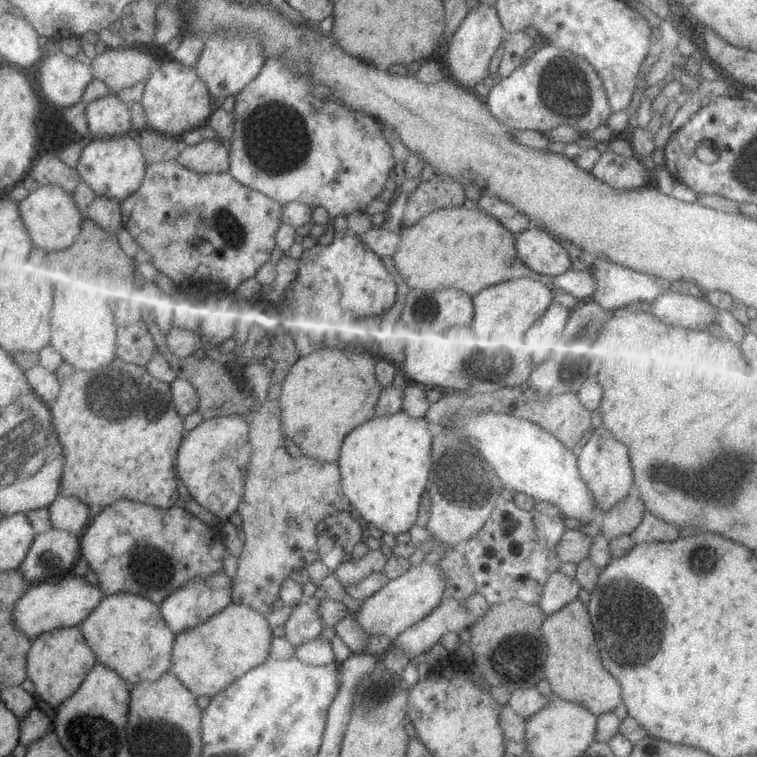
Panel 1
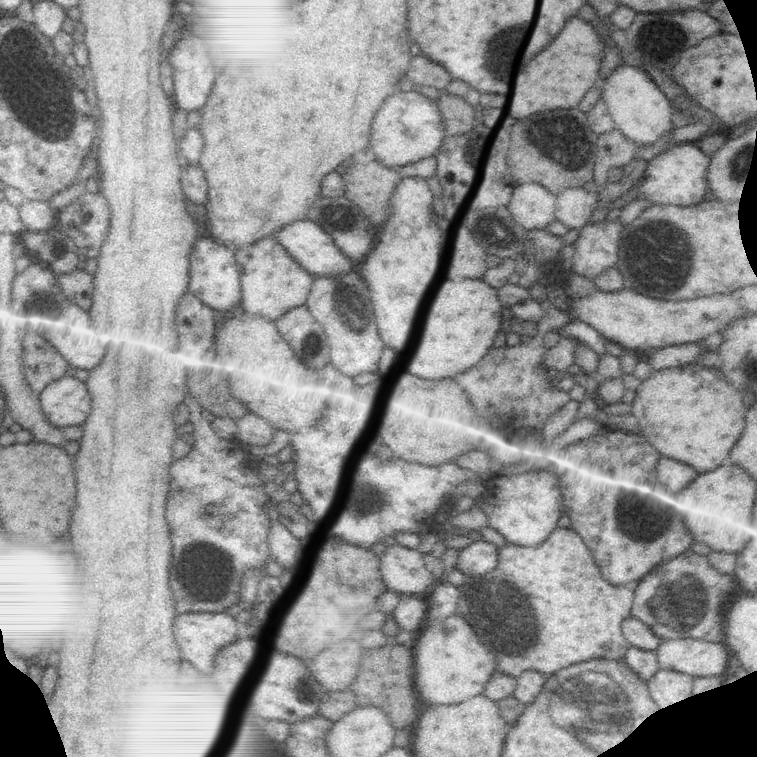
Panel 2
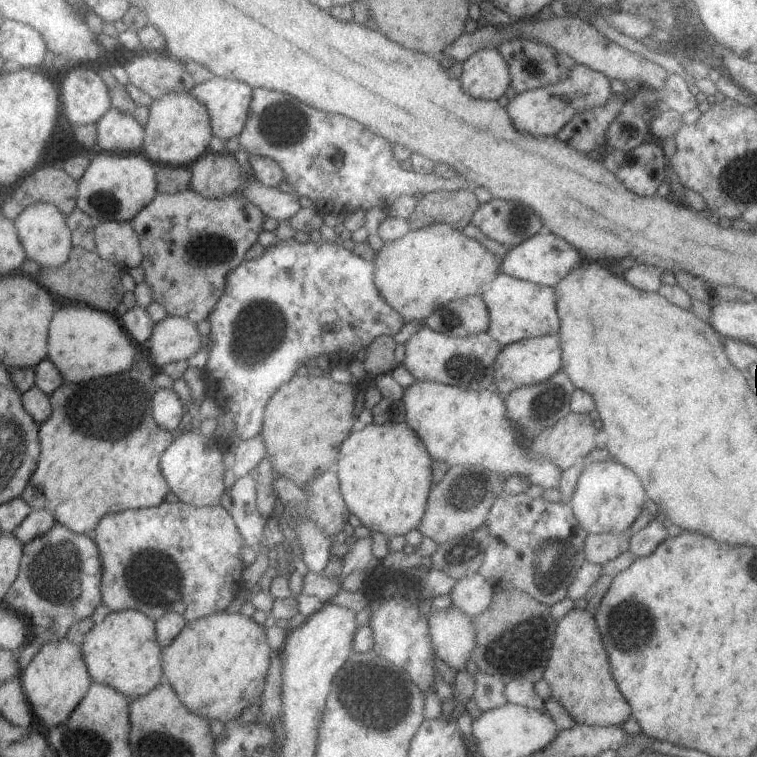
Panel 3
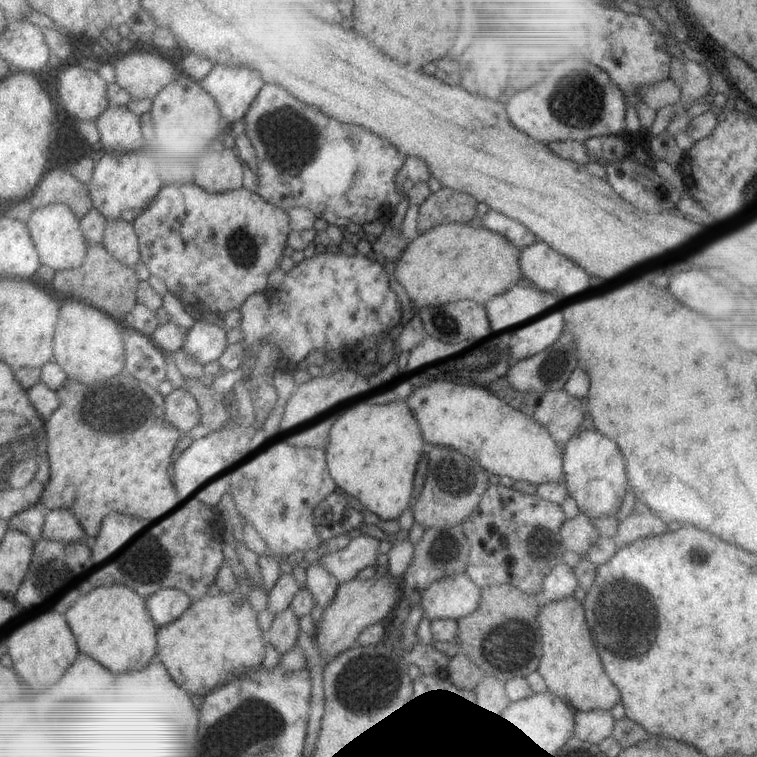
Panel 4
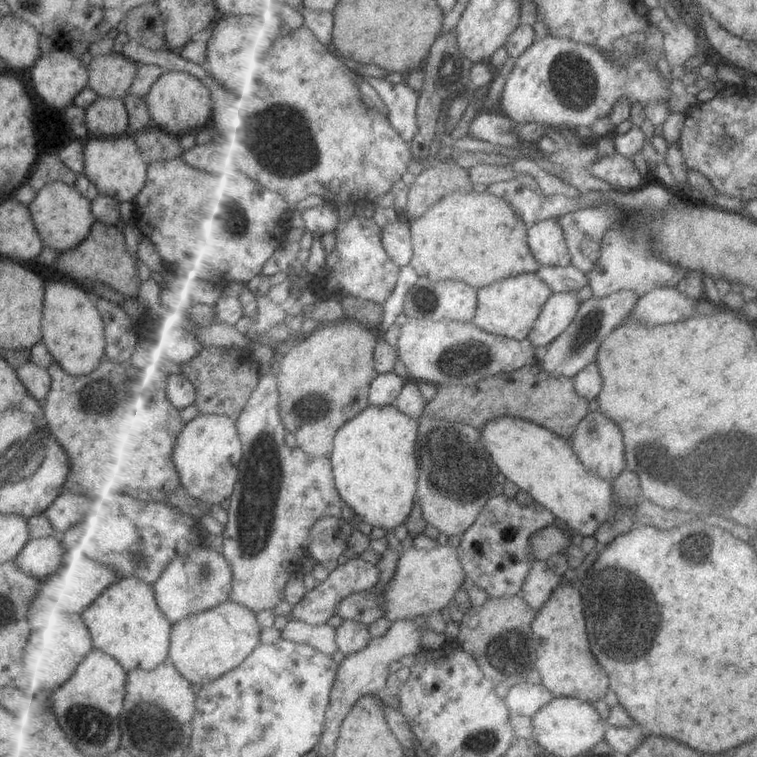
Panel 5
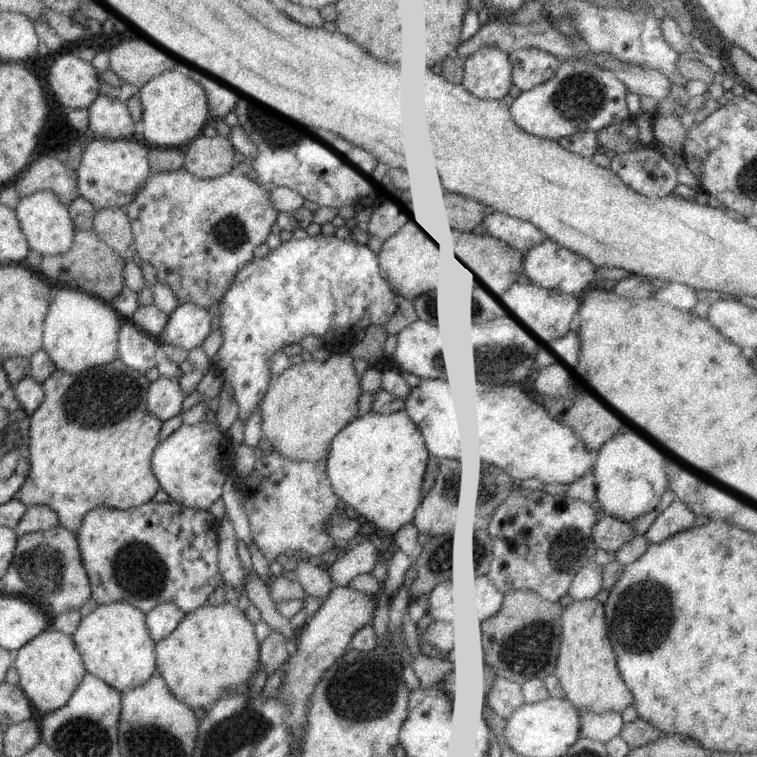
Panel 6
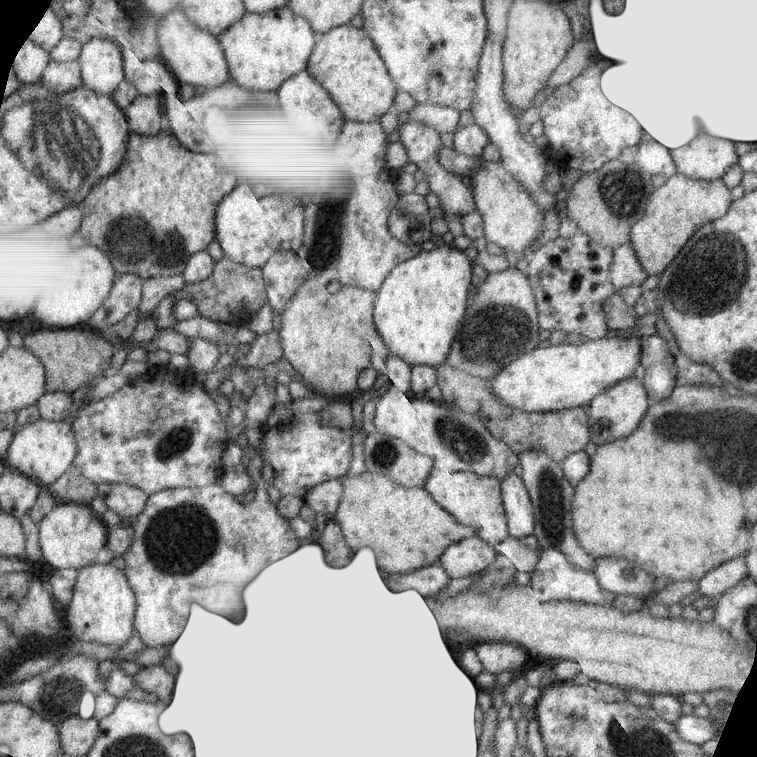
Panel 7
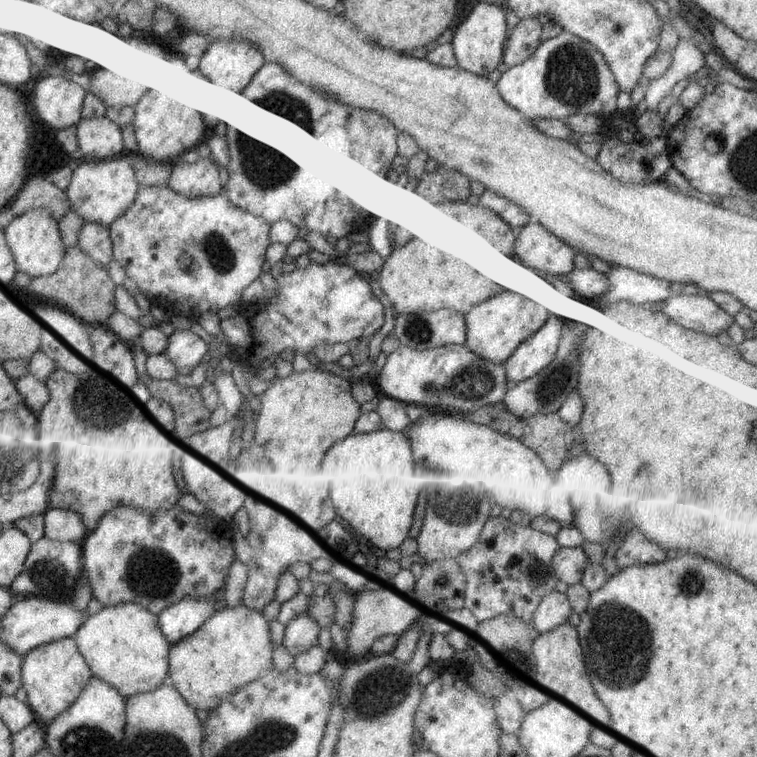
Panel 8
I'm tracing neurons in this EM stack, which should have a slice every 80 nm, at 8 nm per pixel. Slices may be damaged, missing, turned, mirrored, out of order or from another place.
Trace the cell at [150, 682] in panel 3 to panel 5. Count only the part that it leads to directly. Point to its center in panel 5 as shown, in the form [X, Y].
[125, 622]

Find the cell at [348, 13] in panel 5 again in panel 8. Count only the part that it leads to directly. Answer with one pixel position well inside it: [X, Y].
[402, 4]

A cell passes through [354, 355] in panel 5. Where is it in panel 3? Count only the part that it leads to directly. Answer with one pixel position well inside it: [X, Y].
[307, 418]

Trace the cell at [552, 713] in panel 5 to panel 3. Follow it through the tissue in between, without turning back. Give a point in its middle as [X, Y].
[509, 733]

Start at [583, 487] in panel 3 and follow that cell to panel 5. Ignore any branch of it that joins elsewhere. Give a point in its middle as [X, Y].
[598, 443]

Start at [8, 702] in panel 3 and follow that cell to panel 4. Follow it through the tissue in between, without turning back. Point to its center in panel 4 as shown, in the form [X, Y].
[1, 684]

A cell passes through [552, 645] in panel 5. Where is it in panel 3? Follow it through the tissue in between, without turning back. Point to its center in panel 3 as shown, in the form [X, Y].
[578, 671]

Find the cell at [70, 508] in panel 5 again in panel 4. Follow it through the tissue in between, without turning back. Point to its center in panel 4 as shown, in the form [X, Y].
[60, 526]

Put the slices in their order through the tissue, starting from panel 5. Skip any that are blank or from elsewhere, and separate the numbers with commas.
5, 7, 1, 8, 4, 6, 2, 3

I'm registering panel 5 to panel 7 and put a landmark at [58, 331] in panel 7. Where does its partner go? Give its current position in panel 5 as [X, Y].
[78, 284]

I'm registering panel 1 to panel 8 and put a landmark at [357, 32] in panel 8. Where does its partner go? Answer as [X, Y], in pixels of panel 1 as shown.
[351, 43]

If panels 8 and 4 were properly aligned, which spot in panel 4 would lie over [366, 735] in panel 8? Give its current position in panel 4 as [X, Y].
[355, 725]

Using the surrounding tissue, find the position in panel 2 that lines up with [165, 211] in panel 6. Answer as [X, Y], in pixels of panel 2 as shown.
[291, 625]

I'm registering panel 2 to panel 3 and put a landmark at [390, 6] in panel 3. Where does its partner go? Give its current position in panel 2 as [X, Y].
[42, 514]

